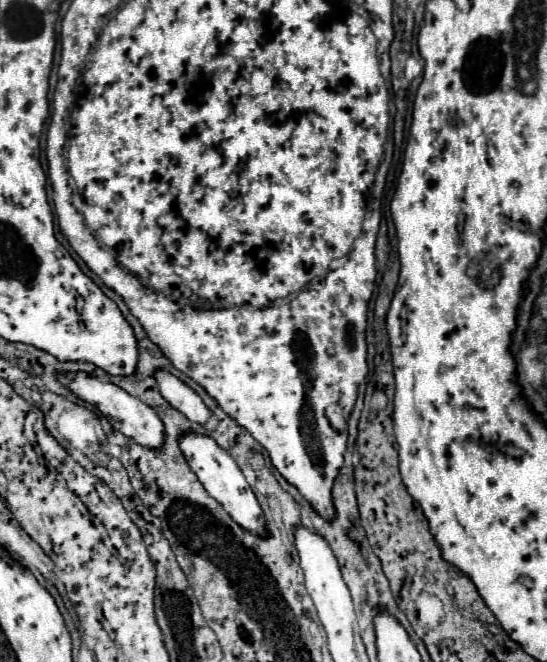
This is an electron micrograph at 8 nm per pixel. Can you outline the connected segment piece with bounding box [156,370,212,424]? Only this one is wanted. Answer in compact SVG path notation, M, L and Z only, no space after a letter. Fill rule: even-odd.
M164 370L156 372L156 380L158 380L162 396L178 412L182 412L190 422L198 422L198 424L208 422L212 412L192 388L188 388L184 382L180 382L176 376L172 376L170 372L164 372Z

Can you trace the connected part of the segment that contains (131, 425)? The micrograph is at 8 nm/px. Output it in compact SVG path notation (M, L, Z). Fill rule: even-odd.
M84 372L68 374L68 380L70 380L68 388L74 394L78 394L78 398L82 398L84 402L90 402L92 406L96 406L108 418L108 422L114 426L114 430L122 432L124 436L132 438L136 444L140 444L144 448L150 448L150 450L162 448L162 444L164 444L164 424L150 406L146 406L138 398L130 396L122 388L118 388L118 386L114 386L110 382L102 382L98 378L92 378L92 376L84 374Z

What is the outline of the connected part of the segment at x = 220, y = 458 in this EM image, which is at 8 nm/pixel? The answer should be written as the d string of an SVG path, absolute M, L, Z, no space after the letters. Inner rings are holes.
M186 434L186 436L182 436L180 438L180 450L184 452L188 466L194 470L194 474L198 476L198 480L202 482L206 492L214 500L218 500L222 504L222 508L230 514L230 518L234 522L238 522L250 534L266 538L268 530L266 530L264 512L262 512L252 488L248 486L242 470L234 462L234 458L226 450L222 450L210 436L202 436L202 434Z

